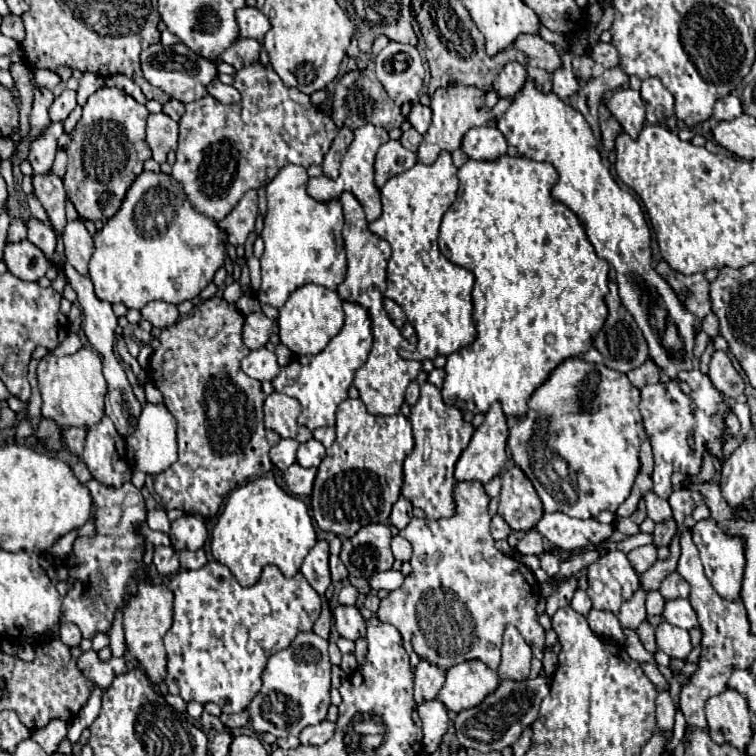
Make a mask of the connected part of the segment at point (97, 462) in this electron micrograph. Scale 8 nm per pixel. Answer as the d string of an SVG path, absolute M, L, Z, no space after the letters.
M106 415L102 417L100 423L88 427L82 459L88 465L94 479L102 481L104 485L122 485L122 481L128 481L126 449L116 447L118 439L120 433Z

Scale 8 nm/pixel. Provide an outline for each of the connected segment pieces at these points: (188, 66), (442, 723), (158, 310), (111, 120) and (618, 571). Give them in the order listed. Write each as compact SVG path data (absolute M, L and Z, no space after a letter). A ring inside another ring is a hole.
M160 43L150 45L142 51L142 71L144 71L144 79L148 83L152 83L154 87L160 87L162 91L166 91L168 95L172 95L174 99L182 101L182 103L190 103L196 101L200 97L206 95L206 85L216 77L216 63L194 53L190 47L186 47L184 43L176 43L170 47L164 47Z
M432 699L432 701L424 701L422 705L418 705L416 711L422 719L424 749L428 753L434 753L440 745L442 735L448 729L448 709L442 705L440 699Z
M152 301L152 303L148 303L140 313L142 313L142 319L150 321L152 327L158 327L158 329L164 329L164 327L172 325L178 319L176 305L164 303L164 301Z
M102 87L88 97L82 119L66 147L68 169L64 175L66 195L74 203L80 219L94 223L98 219L112 219L118 213L126 191L142 173L144 161L152 155L144 133L146 119L148 109L118 87Z
M610 551L588 567L588 589L586 589L586 593L592 599L592 605L600 611L610 611L610 613L618 615L620 605L624 601L632 599L634 589L638 589L638 587L640 587L640 577L634 571L634 567L630 565L624 551Z

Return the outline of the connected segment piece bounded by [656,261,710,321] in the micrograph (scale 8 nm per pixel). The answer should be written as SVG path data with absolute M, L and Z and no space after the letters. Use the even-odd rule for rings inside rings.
M660 261L656 265L658 273L668 281L668 285L676 291L678 299L700 317L706 317L706 313L710 313L710 297L708 297L708 281L704 277L704 273L694 273L694 275L682 275L674 269L670 269L670 265L666 261Z

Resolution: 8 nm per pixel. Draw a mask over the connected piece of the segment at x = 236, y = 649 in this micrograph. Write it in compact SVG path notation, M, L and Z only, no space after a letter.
M208 561L196 571L180 571L168 585L174 593L174 623L164 637L168 653L164 683L170 693L180 695L184 701L212 701L222 709L222 713L240 713L250 705L262 687L262 673L268 657L286 649L298 633L312 631L312 625L322 611L322 599L310 587L306 577L298 571L288 579L276 565L266 565L252 587L242 587L232 571L218 561Z

